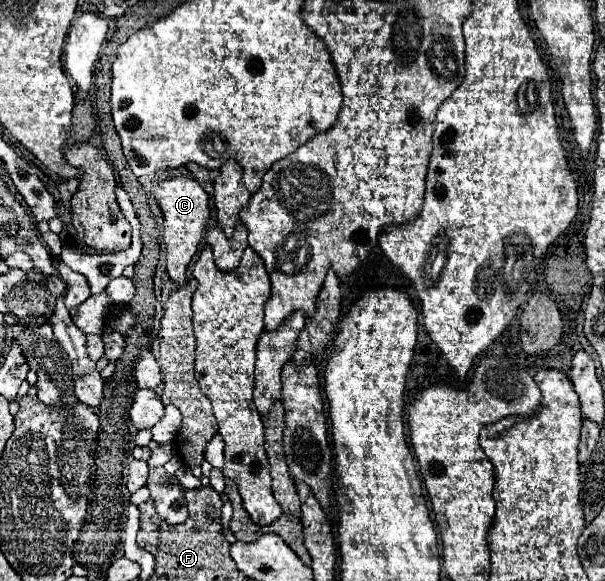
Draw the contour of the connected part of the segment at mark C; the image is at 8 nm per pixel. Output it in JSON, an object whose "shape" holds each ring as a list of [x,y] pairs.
{"shape":[[[186,176],[162,180],[154,186],[154,196],[164,212],[164,244],[166,244],[166,272],[178,284],[186,280],[186,268],[194,254],[198,252],[200,240],[206,230],[206,222],[210,218],[210,196],[204,188]]]}

